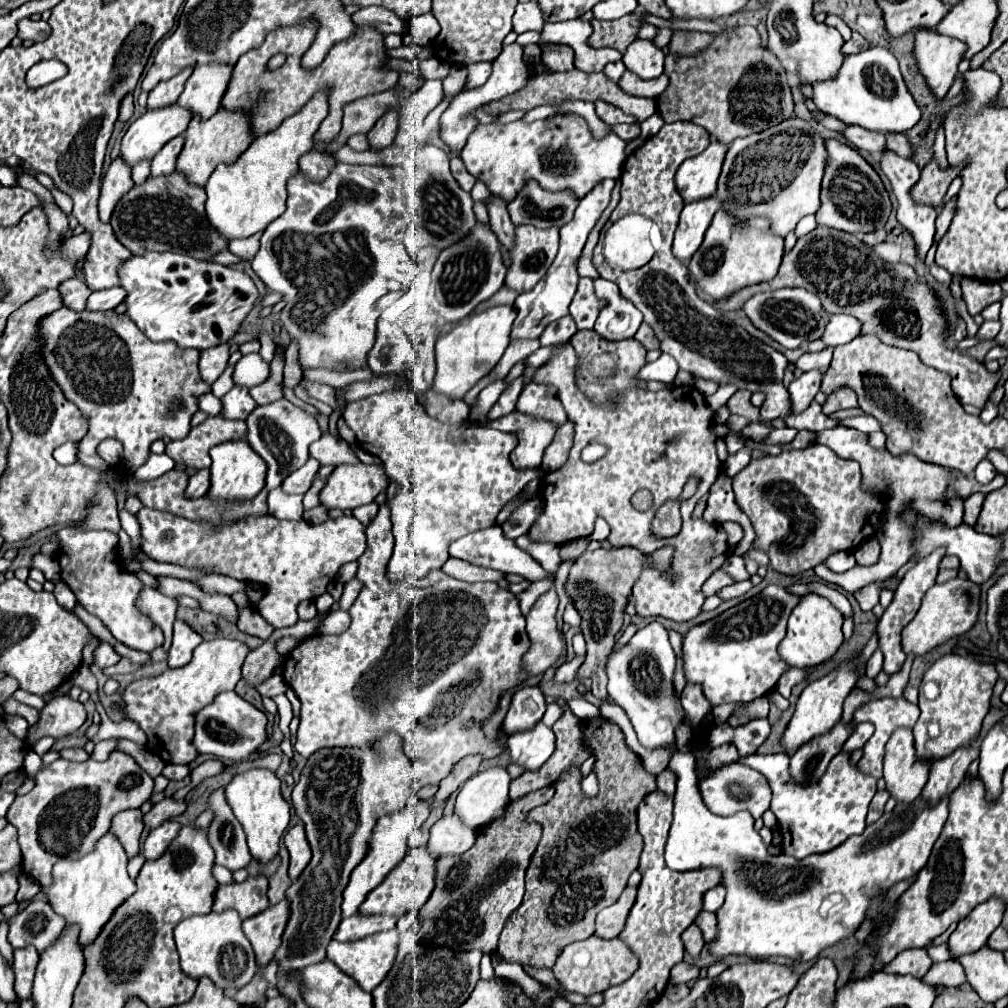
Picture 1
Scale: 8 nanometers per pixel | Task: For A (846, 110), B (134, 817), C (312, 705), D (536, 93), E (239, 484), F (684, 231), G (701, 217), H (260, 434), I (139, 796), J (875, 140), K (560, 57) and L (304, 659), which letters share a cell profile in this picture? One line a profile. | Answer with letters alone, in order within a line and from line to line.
A
B
C L
D
E
F G
H
I
J
K

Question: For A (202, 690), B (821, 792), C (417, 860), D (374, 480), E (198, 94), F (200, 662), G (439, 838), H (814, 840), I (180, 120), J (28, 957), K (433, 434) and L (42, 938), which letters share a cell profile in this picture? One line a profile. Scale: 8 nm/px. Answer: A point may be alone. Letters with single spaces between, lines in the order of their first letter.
A F
B H
C
D
E
G
I
J
K
L

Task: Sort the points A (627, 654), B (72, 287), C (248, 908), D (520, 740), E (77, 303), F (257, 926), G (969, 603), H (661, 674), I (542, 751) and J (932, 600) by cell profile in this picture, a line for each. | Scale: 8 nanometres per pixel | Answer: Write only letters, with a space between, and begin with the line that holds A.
A H
B E
C
D I
F
G J

